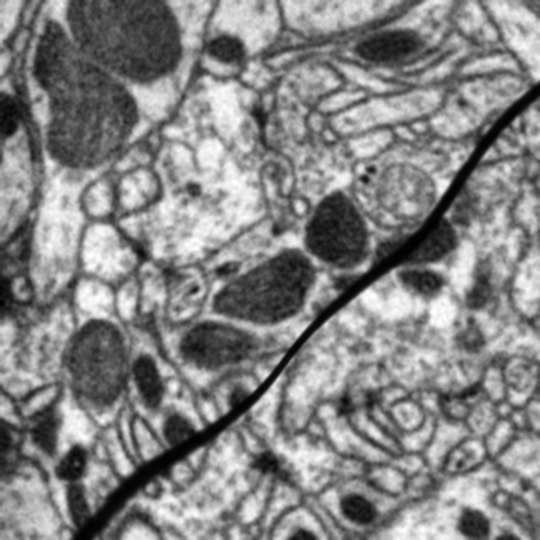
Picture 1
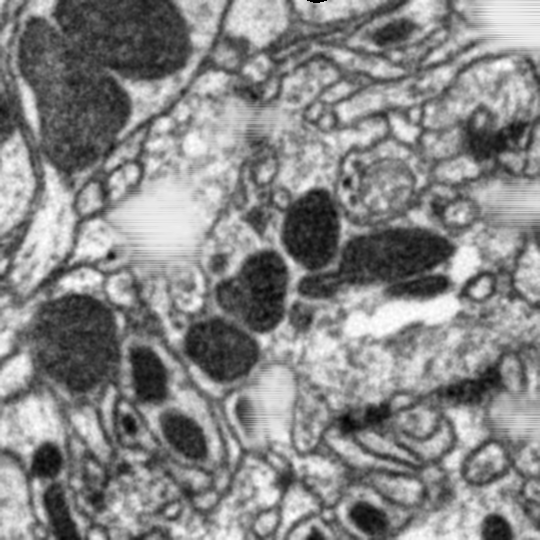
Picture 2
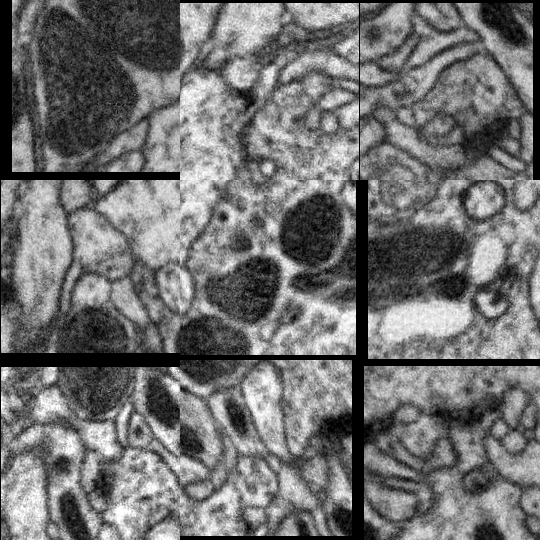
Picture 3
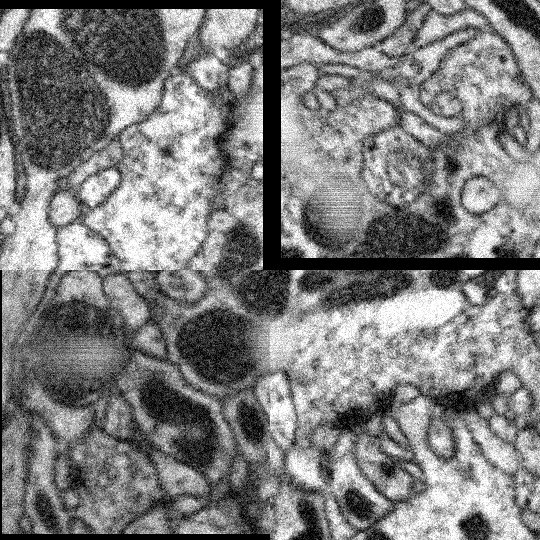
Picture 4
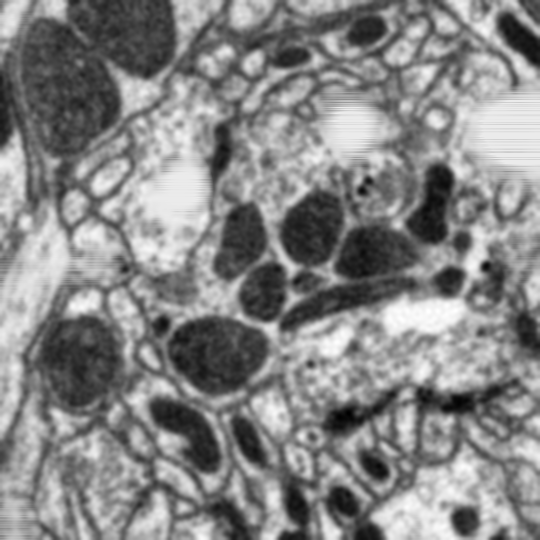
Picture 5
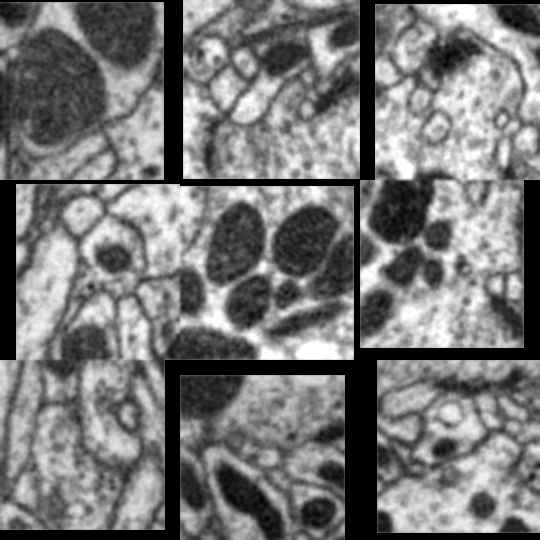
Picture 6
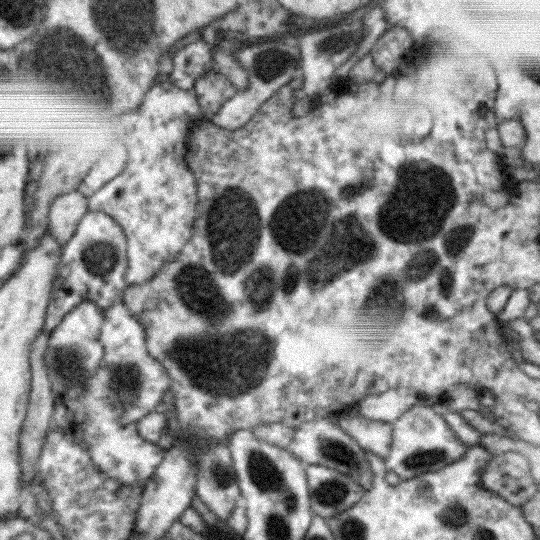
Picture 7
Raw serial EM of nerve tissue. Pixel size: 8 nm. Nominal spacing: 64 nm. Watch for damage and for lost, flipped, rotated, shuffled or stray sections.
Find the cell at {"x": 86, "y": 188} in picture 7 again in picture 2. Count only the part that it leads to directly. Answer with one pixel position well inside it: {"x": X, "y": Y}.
{"x": 120, "y": 184}

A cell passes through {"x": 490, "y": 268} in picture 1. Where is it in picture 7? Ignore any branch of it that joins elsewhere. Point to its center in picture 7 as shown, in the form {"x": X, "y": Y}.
{"x": 334, "y": 252}

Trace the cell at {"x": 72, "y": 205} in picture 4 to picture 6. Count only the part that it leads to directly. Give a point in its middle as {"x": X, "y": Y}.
{"x": 81, "y": 214}

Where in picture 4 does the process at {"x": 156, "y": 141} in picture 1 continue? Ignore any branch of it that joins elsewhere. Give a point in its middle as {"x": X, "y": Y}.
{"x": 109, "y": 159}

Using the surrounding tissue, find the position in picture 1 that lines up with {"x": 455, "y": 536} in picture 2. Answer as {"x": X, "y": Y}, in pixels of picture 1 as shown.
{"x": 429, "y": 524}

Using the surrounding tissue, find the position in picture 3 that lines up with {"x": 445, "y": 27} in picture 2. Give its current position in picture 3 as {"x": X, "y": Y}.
{"x": 420, "y": 32}

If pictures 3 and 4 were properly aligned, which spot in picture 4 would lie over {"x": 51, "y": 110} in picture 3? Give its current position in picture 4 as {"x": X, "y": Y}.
{"x": 28, "y": 128}

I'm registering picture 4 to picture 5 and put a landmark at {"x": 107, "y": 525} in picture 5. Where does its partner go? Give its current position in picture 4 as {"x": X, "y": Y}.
{"x": 102, "y": 529}

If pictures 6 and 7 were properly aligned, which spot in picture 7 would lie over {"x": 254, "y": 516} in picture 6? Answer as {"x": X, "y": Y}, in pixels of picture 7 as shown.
{"x": 278, "y": 494}

